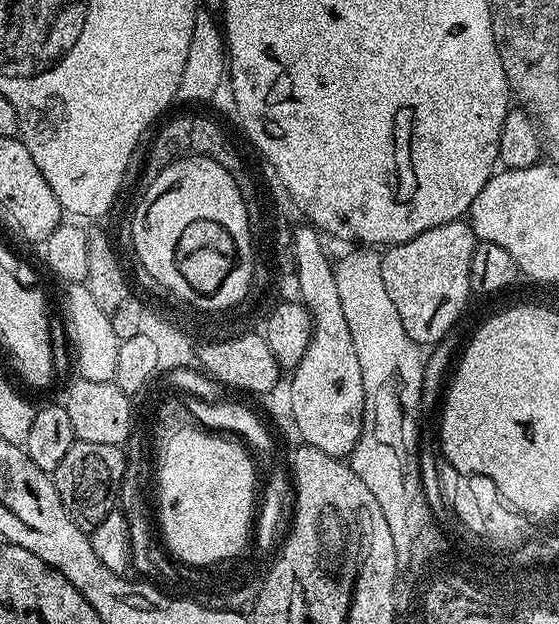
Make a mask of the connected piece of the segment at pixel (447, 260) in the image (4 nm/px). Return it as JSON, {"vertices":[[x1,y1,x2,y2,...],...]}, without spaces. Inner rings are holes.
{"vertices":[[455,221,428,229,407,243,395,243,382,255,384,289,388,289,388,297,392,297,392,305,396,305,412,341,435,345,455,330,454,322,472,299,470,270,475,246,469,222]]}

